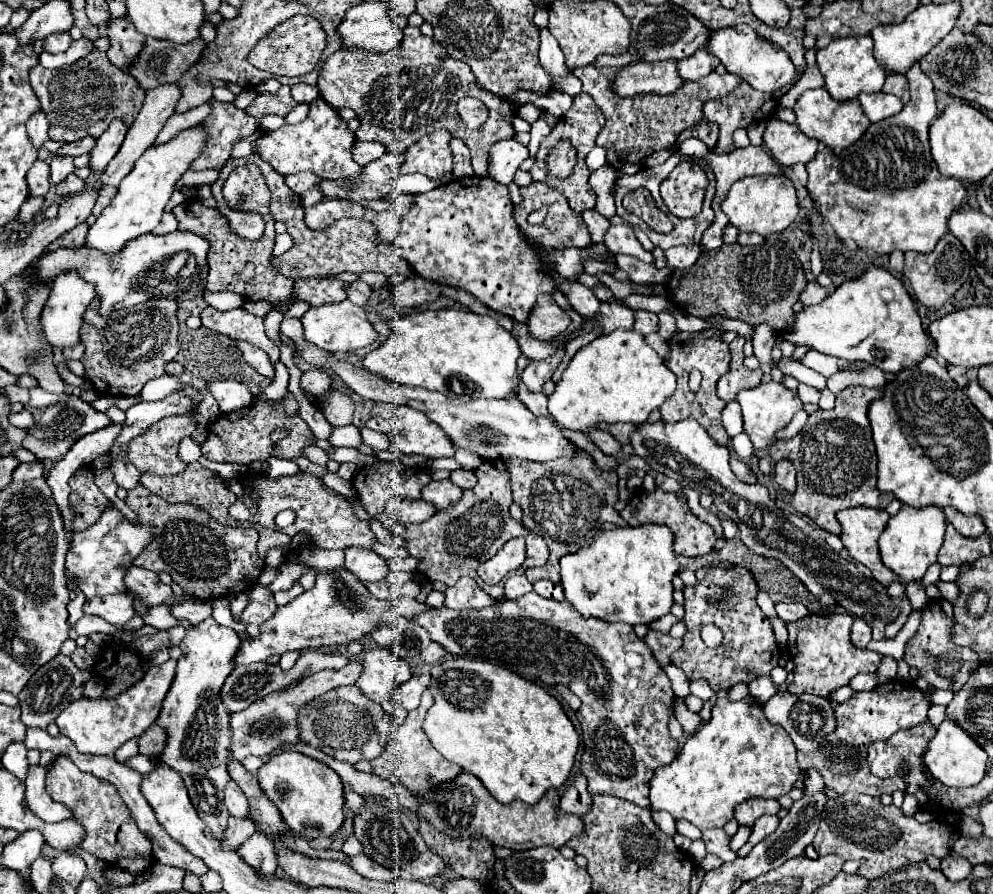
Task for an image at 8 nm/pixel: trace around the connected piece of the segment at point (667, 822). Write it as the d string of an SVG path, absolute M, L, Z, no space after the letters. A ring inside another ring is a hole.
M651 810L653 812L653 820L657 822L657 826L671 836L671 814L667 814L665 810Z

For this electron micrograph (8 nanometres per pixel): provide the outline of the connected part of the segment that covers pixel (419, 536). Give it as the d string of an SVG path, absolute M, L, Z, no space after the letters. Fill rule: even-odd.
M483 462L475 470L475 476L477 476L475 488L465 490L461 502L457 502L455 506L449 506L447 510L435 512L425 522L407 524L407 532L401 536L407 540L407 552L421 560L419 572L425 574L429 580L439 580L439 582L445 582L447 586L453 586L461 576L477 578L477 560L485 562L485 560L493 558L495 552L509 538L525 534L525 528L519 522L515 522L509 514L509 506L513 504L513 496L511 496L511 476L509 476L507 466L503 462Z

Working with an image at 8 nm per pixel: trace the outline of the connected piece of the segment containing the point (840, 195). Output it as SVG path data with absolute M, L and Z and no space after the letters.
M915 62L907 70L911 100L903 110L879 124L871 124L867 134L843 150L843 154L835 156L829 148L823 148L815 154L815 158L807 164L809 182L807 190L813 194L815 202L819 202L819 212L825 222L831 224L833 232L841 240L853 240L859 248L867 248L879 254L891 254L893 250L915 250L915 252L931 252L935 242L947 232L947 218L967 200L967 192L963 184L955 178L943 176L929 150L929 124L937 118L937 102L933 82L923 74L919 62Z

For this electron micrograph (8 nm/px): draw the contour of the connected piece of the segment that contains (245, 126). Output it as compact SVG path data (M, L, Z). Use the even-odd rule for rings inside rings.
M211 98L209 104L211 114L199 124L207 132L207 142L203 152L191 162L191 170L221 170L229 158L231 146L239 138L259 130L259 120L247 116L233 104L219 102L215 98Z

